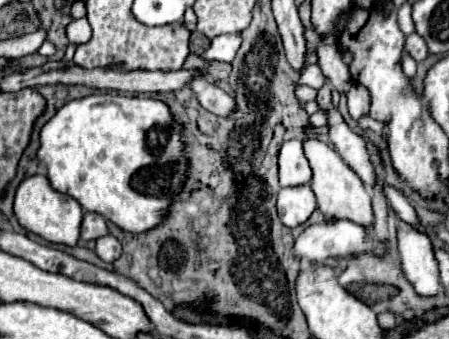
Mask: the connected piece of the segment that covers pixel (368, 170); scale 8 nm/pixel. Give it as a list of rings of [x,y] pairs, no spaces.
[[[326,79],[324,87],[318,91],[318,105],[320,109],[324,109],[328,113],[328,125],[330,125],[330,141],[334,143],[336,151],[340,153],[340,157],[360,175],[360,179],[366,185],[374,185],[374,167],[368,159],[368,151],[366,151],[366,141],[356,135],[342,119],[342,115],[332,109],[330,103],[330,93],[332,93],[332,85]]]

